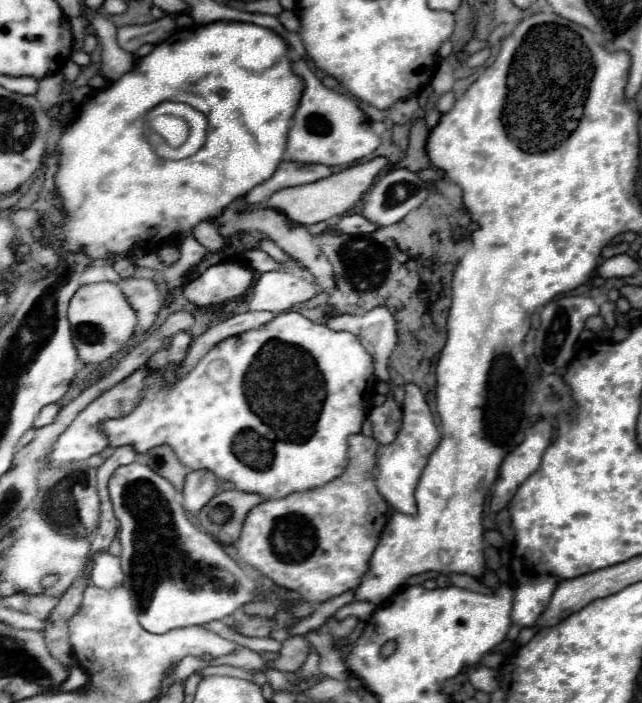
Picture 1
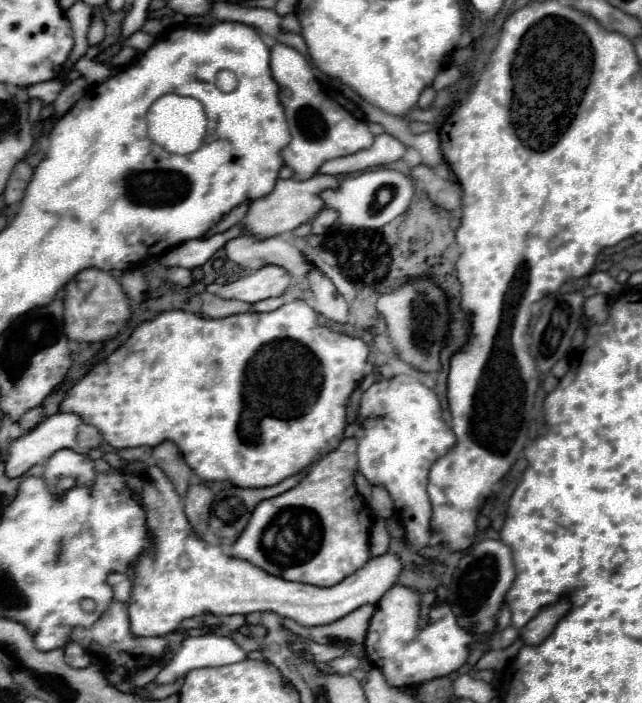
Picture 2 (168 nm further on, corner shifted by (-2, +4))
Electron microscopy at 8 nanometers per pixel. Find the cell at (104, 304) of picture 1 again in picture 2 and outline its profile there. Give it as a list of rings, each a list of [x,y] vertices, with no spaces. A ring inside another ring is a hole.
[[[88,268],[76,274],[64,292],[64,332],[76,342],[106,342],[114,338],[130,320],[130,300],[120,282],[104,270]]]

